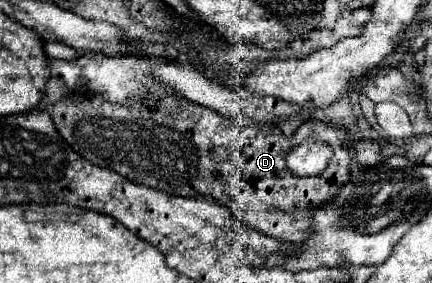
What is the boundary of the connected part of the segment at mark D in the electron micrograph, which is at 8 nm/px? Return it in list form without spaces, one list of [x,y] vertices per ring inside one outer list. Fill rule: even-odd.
[[[62,99],[62,103],[54,103],[50,107],[50,115],[64,141],[90,163],[110,167],[112,171],[120,173],[122,177],[138,185],[160,189],[170,195],[210,195],[220,205],[226,205],[232,211],[232,215],[240,219],[240,223],[246,223],[248,227],[254,227],[278,241],[290,241],[296,245],[302,243],[302,239],[306,239],[306,235],[310,233],[310,215],[318,207],[330,203],[342,189],[342,183],[350,179],[350,155],[340,145],[338,131],[318,121],[302,125],[294,133],[294,137],[284,137],[278,125],[256,125],[246,121],[224,119],[222,115],[206,107],[194,105],[190,101],[178,103],[176,99],[166,99],[166,103],[158,107],[158,111],[146,111],[146,107],[122,107],[118,103],[98,103],[98,99]],[[312,133],[322,143],[332,145],[334,155],[320,175],[302,179],[286,167],[286,155],[290,153],[290,149],[310,139]]]

